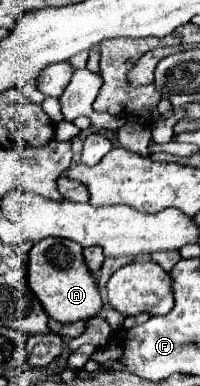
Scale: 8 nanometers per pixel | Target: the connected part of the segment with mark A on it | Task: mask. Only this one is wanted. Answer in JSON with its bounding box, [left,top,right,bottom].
[28,237,102,323]

